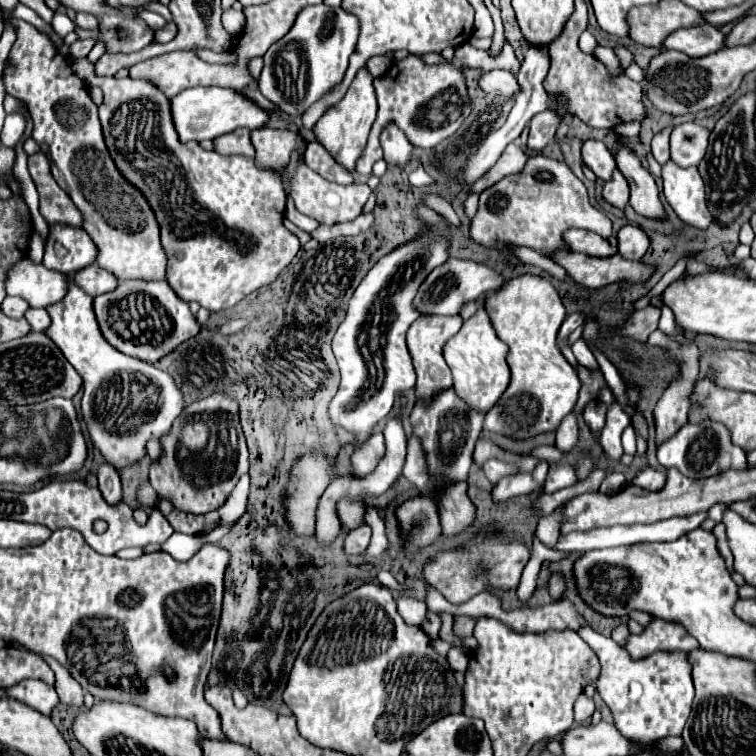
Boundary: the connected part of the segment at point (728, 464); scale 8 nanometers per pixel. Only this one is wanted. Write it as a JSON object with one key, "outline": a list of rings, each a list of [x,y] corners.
{"outline":[[[702,419],[700,423],[686,423],[674,437],[658,445],[658,461],[662,467],[676,467],[682,475],[692,479],[704,479],[718,475],[726,469],[748,469],[746,451],[730,443],[730,431],[716,421]]]}

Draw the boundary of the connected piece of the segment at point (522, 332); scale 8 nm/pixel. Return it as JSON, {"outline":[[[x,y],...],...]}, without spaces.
{"outline":[[[520,275],[510,279],[484,303],[496,335],[512,347],[512,379],[498,403],[484,415],[484,431],[500,433],[518,441],[554,431],[562,417],[574,409],[582,387],[576,369],[558,349],[556,339],[566,317],[566,309],[556,289],[544,277]]]}

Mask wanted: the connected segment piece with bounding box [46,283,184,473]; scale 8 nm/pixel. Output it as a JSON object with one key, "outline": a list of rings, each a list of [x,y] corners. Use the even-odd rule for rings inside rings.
{"outline":[[[72,283],[68,295],[60,303],[50,305],[48,313],[52,325],[46,329],[46,335],[60,347],[84,381],[82,421],[90,439],[102,457],[122,473],[126,467],[144,459],[148,439],[160,439],[170,431],[174,419],[184,409],[184,393],[166,371],[124,355],[102,337],[92,309],[92,297],[78,285]]]}

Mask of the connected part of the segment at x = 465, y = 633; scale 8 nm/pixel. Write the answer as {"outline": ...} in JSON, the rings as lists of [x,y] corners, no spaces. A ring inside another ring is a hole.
{"outline":[[[454,615],[454,635],[460,639],[472,637],[476,625],[476,617],[468,617],[468,615]]]}

